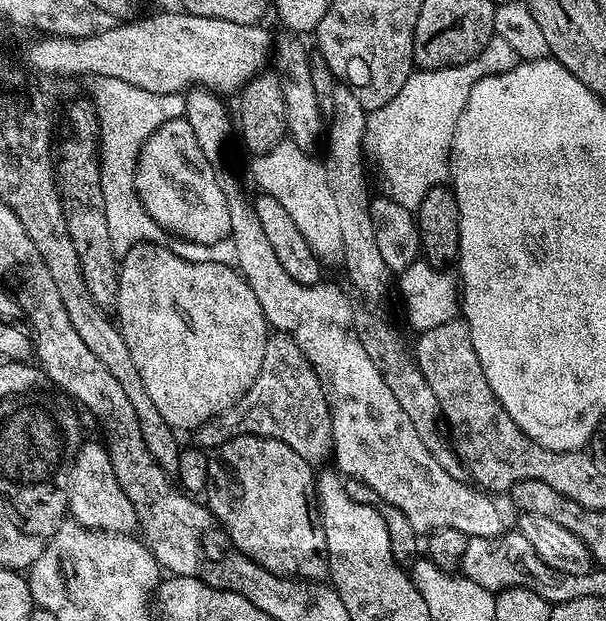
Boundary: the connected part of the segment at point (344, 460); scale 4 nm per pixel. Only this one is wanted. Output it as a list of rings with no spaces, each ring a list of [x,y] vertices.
[[[240,214],[233,215],[230,236],[232,241],[234,240],[234,252],[238,255],[237,271],[252,290],[252,294],[256,294],[256,302],[260,302],[260,310],[266,316],[267,325],[275,333],[293,338],[310,367],[324,377],[324,384],[328,389],[330,433],[334,439],[332,460],[338,463],[337,471],[343,477],[364,482],[364,486],[371,488],[381,503],[396,506],[396,510],[400,510],[400,514],[408,518],[414,531],[419,534],[451,528],[460,530],[467,538],[479,536],[489,540],[501,537],[504,532],[502,512],[490,501],[493,499],[485,491],[475,490],[466,480],[452,478],[448,470],[444,470],[444,466],[440,466],[440,462],[436,462],[436,458],[428,454],[424,442],[420,442],[416,426],[408,422],[408,414],[400,410],[400,402],[396,402],[392,390],[388,390],[388,384],[384,382],[376,366],[372,366],[372,358],[364,354],[364,346],[360,346],[354,332],[354,312],[345,296],[334,285],[326,284],[327,282],[308,285],[288,278],[288,272],[284,270],[284,266],[280,266],[276,252],[272,250],[272,246],[268,246],[268,237],[260,222],[253,216],[242,218]]]

